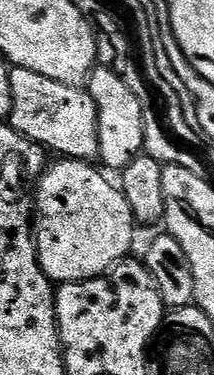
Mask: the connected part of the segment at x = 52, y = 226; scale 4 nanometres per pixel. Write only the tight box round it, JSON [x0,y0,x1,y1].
[34,159,138,283]

